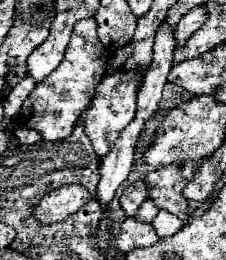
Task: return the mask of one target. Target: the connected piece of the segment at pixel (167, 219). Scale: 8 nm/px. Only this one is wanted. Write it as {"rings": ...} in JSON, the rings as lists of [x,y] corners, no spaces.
{"rings":[[[161,210],[151,224],[153,224],[153,228],[157,230],[157,236],[159,236],[159,238],[173,236],[173,234],[177,234],[177,232],[181,230],[181,226],[183,226],[183,222],[181,222],[177,216],[173,216],[173,214],[165,212],[165,210]]]}

